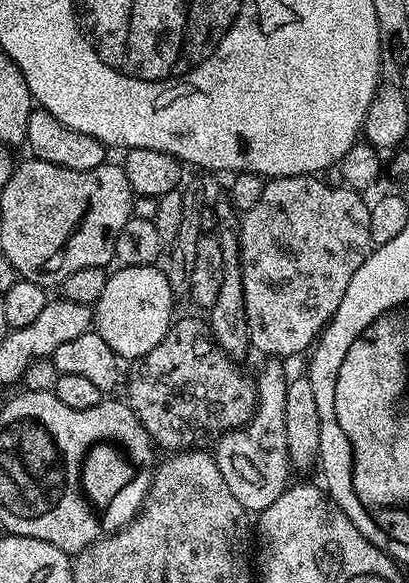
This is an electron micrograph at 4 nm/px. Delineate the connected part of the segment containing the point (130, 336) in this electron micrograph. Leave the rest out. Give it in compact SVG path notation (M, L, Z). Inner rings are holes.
M158 266L150 267L119 267L108 274L105 281L105 290L101 297L93 304L93 327L99 332L100 337L113 349L113 353L123 361L140 359L153 345L161 345L161 341L167 336L167 330L171 328L173 314L171 315L171 302L173 296L171 286L166 274Z

